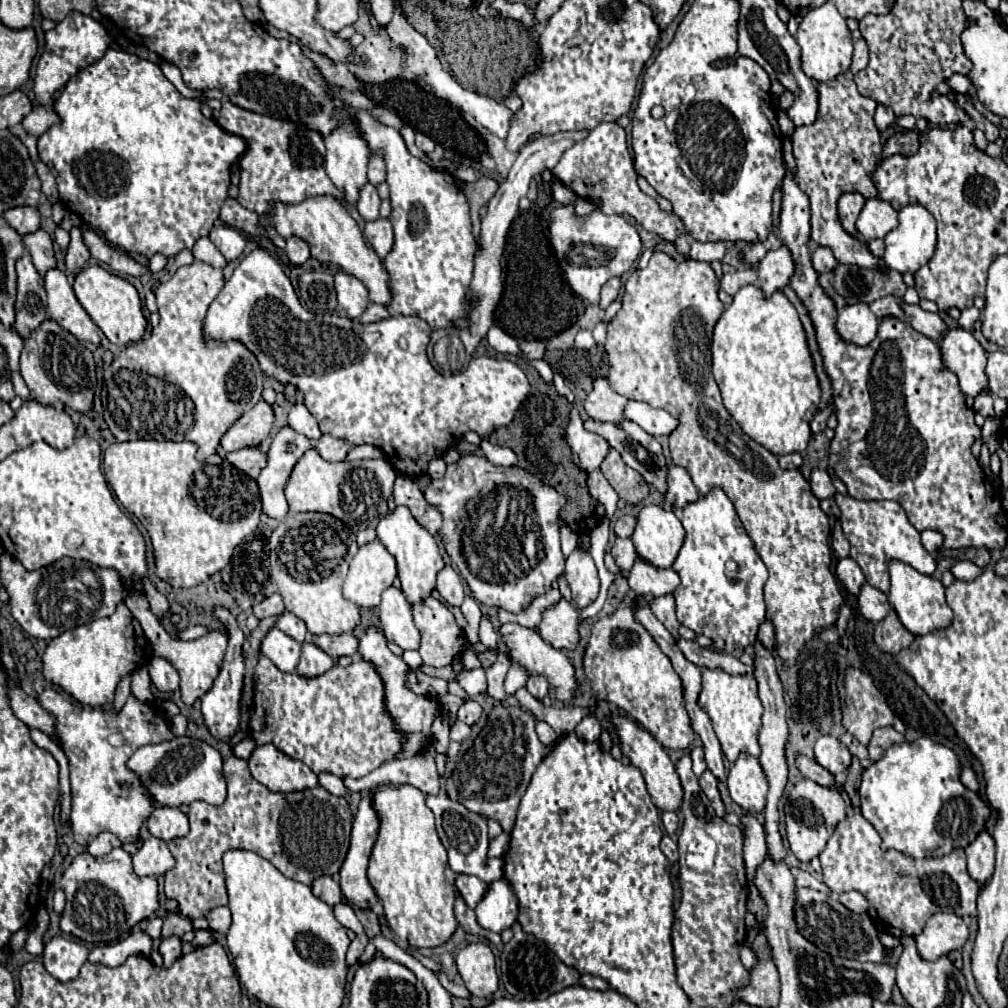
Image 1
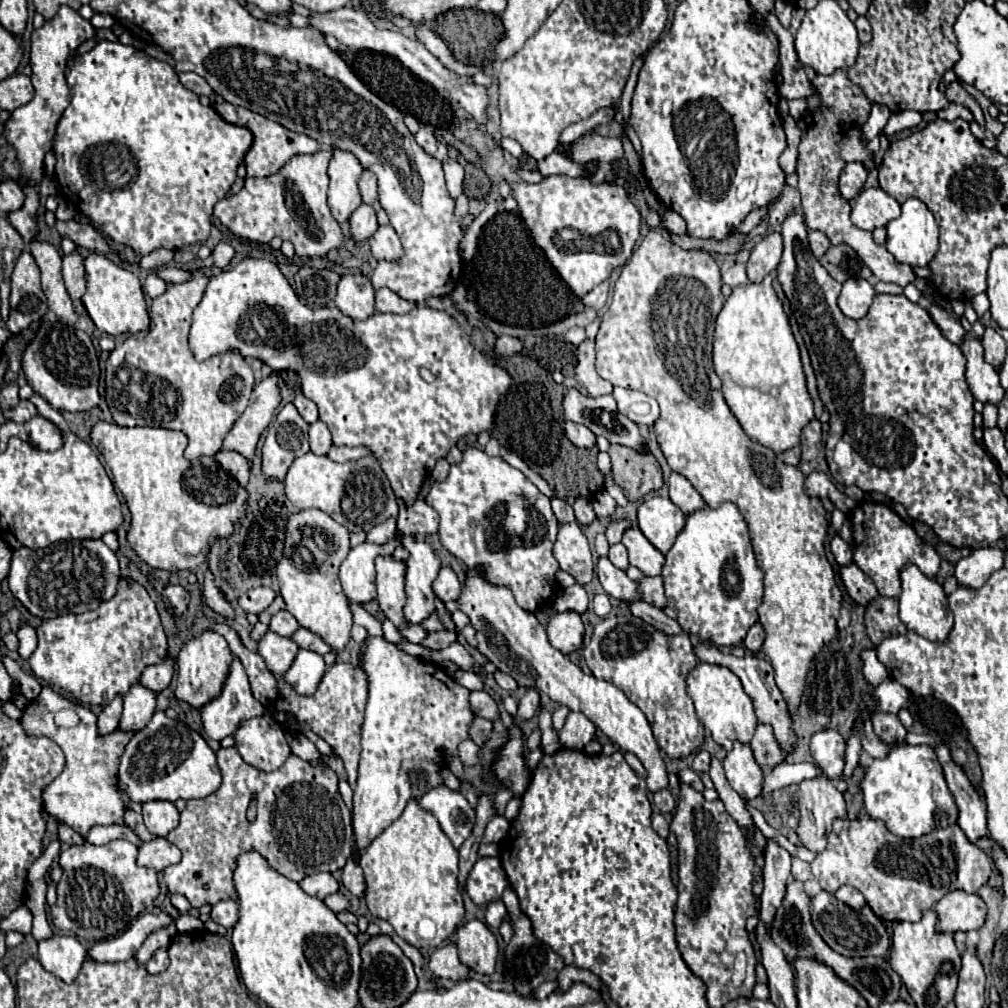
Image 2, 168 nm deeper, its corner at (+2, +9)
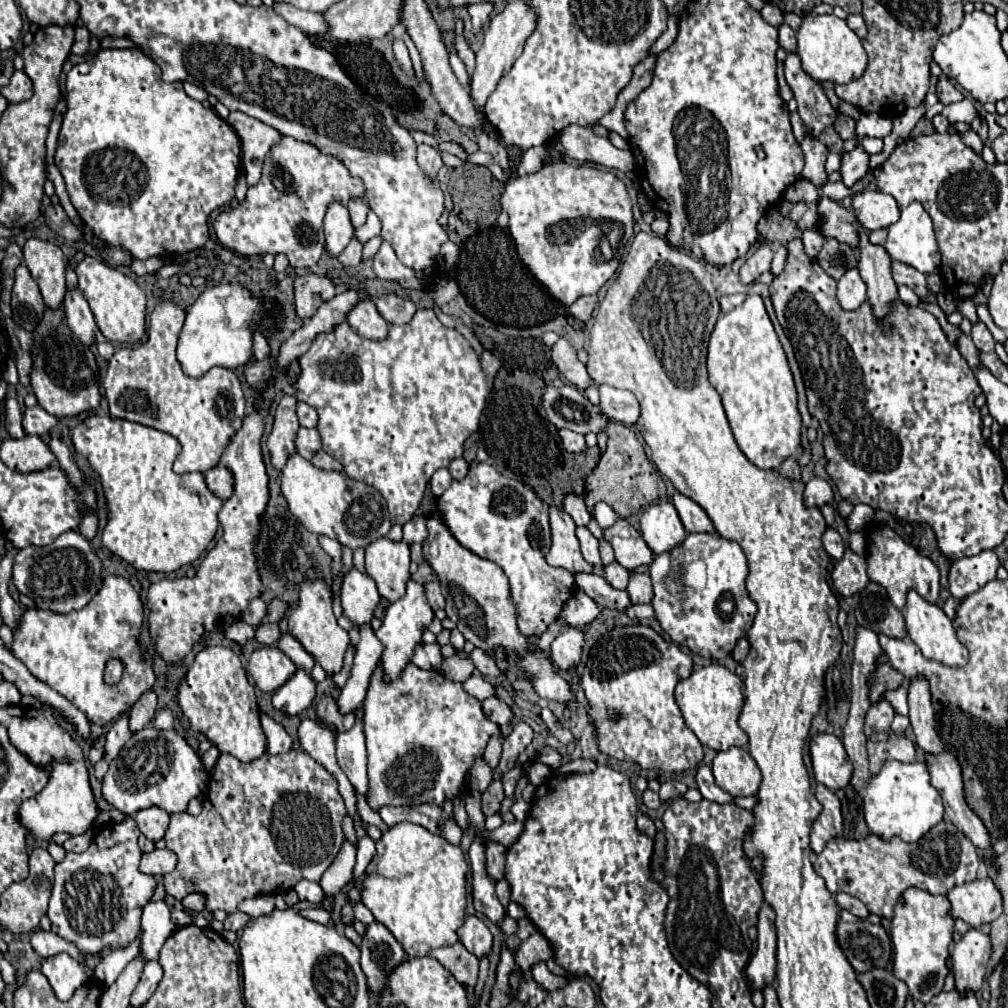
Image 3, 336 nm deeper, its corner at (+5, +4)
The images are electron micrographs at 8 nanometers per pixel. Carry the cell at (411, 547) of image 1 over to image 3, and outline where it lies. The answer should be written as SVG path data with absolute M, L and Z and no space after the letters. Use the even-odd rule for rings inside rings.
M411 579L407 583L405 597L401 597L393 605L389 605L389 609L385 613L385 619L383 619L383 625L375 631L375 635L385 643L385 651L381 655L381 667L385 671L385 679L391 681L391 679L399 677L399 673L409 663L409 659L413 655L413 649L421 643L421 633L423 633L425 627L429 627L431 619L433 619L433 611L427 603L423 583L417 583L417 581Z

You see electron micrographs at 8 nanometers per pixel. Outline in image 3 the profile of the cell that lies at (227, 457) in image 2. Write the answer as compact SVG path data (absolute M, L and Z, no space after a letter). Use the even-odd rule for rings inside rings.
M215 465L211 471L205 473L205 481L207 487L221 499L229 499L233 495L233 487L235 487L235 479L231 475L231 471L227 471L227 467L223 465Z

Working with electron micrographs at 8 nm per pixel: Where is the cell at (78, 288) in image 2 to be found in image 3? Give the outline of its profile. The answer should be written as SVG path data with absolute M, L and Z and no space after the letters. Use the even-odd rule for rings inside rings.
M79 287L77 289L67 289L63 309L65 309L67 323L69 323L71 331L79 337L81 343L91 345L93 343L93 337L95 337L97 325L95 325L93 313L89 309L89 303L83 297L83 293L81 293Z

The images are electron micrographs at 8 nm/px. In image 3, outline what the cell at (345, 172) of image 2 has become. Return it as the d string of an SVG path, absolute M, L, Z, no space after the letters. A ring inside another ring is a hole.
M333 201L325 215L325 249L331 255L339 255L343 247L351 241L353 231L355 227L351 225L349 209L343 203Z

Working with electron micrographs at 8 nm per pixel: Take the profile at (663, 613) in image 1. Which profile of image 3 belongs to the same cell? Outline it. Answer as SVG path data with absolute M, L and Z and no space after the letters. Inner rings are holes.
M631 573L629 585L627 585L627 593L629 593L633 603L651 603L653 587L651 587L649 573L641 573L641 575Z

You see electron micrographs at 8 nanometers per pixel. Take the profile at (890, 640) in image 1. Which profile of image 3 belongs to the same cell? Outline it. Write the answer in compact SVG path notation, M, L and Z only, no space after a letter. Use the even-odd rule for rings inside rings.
M869 583L861 591L861 599L855 609L855 617L861 627L871 629L875 633L883 633L893 639L907 637L901 611L889 601L887 591L877 583Z

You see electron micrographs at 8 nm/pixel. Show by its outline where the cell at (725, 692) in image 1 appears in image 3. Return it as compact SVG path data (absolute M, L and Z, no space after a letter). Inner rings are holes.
M711 663L699 671L693 671L691 677L679 681L675 687L675 701L683 713L687 727L705 747L727 751L729 747L747 745L747 733L737 723L743 709L743 681L723 665Z

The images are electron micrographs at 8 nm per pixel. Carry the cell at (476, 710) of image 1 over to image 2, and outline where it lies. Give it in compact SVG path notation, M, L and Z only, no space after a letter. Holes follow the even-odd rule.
M472 692L470 694L470 706L476 716L486 718L486 720L496 720L498 714L498 704L488 692Z

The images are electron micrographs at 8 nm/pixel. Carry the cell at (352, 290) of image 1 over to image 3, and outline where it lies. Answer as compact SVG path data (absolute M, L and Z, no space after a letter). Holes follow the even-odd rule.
M371 299L359 301L349 313L347 313L347 323L359 331L361 337L367 339L385 339L387 337L387 321L379 315L375 303Z

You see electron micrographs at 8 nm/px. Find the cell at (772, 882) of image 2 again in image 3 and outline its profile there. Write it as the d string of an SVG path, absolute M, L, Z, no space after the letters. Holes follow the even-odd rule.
M767 903L761 905L757 931L757 951L747 965L747 979L755 989L763 989L775 979L775 911Z

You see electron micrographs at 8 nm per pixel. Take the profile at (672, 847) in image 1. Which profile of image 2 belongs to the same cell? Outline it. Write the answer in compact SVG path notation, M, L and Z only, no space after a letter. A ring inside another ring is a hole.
M654 810L654 814L652 814L652 828L656 830L658 836L662 836L662 838L668 836L668 822L664 820L664 816L658 810Z

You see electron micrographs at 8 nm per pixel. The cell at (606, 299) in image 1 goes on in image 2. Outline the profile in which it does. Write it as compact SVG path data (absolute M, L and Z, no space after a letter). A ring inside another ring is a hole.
M602 282L602 284L598 284L594 290L590 290L590 292L582 298L582 302L584 302L584 306L590 306L590 308L594 308L594 310L600 310L600 308L606 304L606 298L608 298L608 282Z

